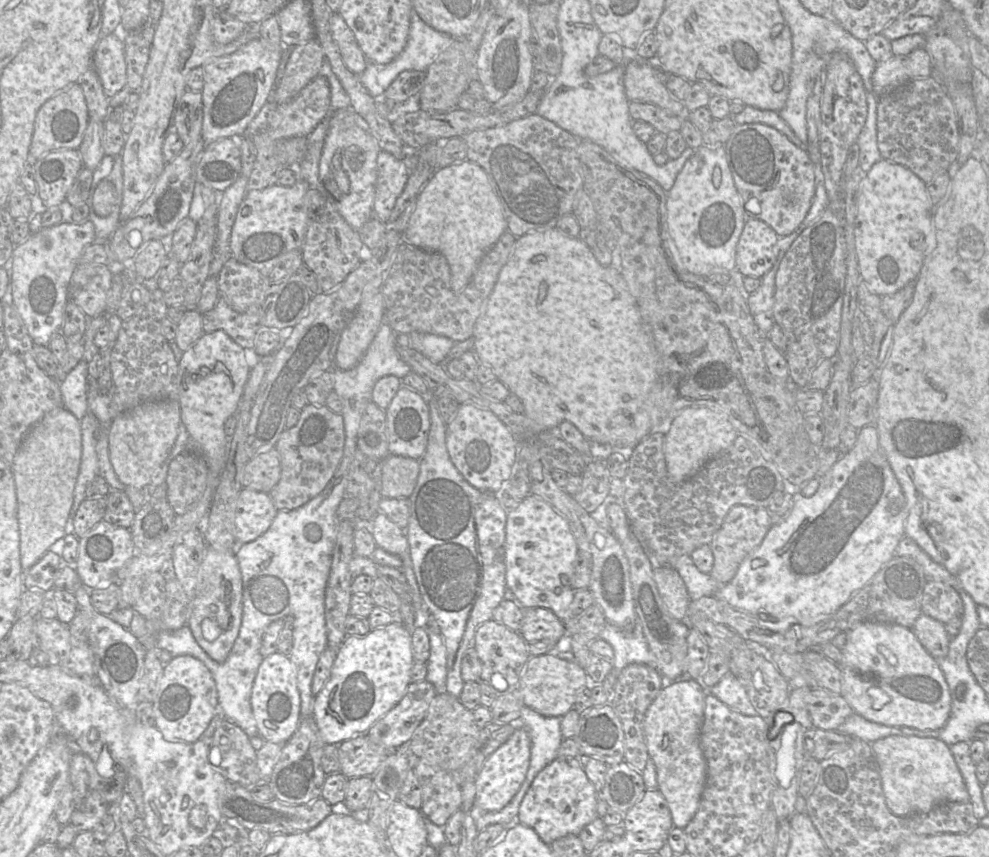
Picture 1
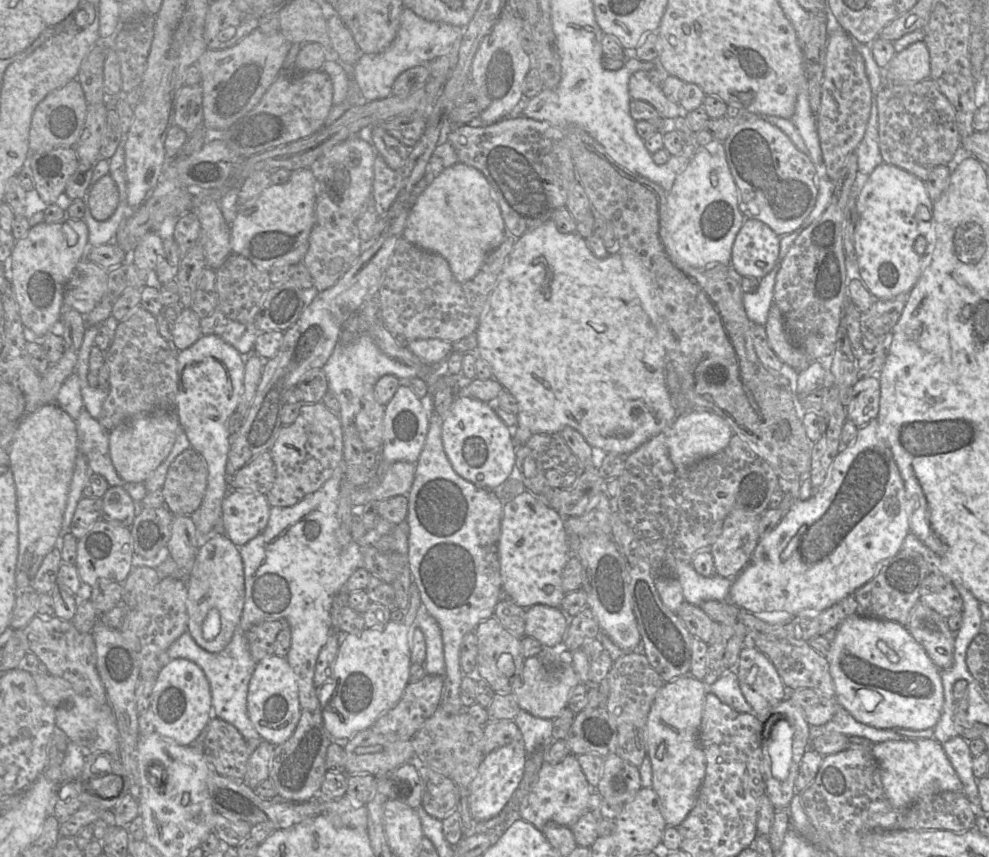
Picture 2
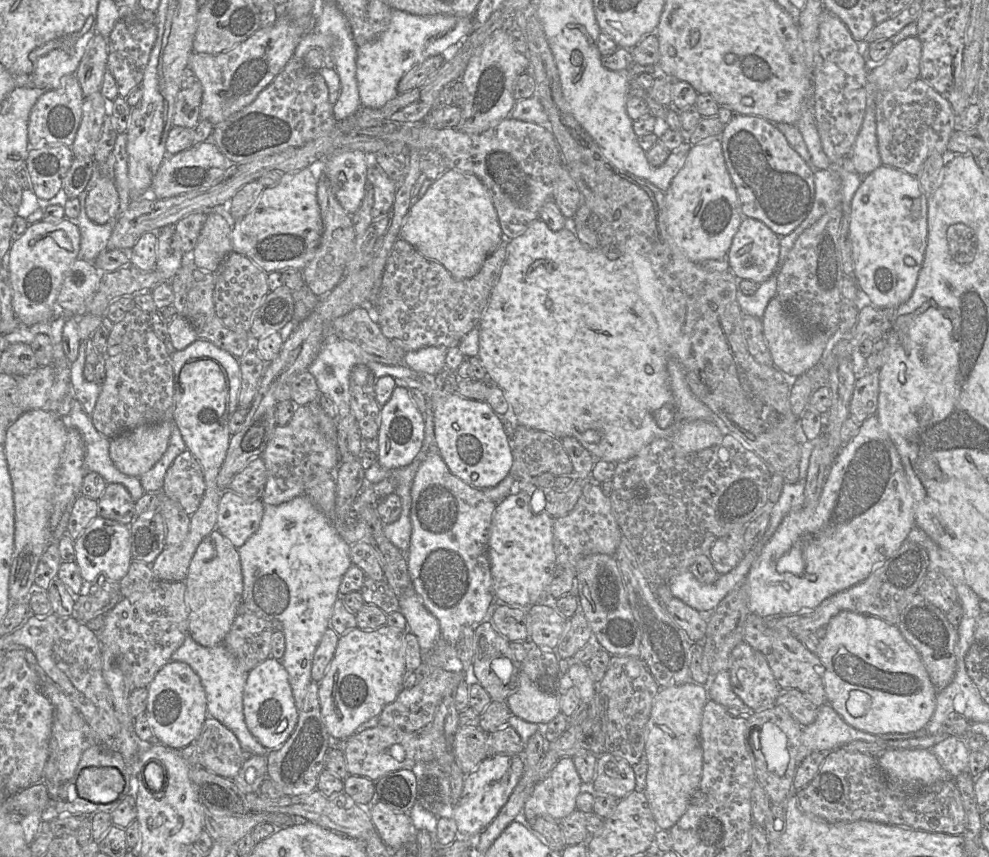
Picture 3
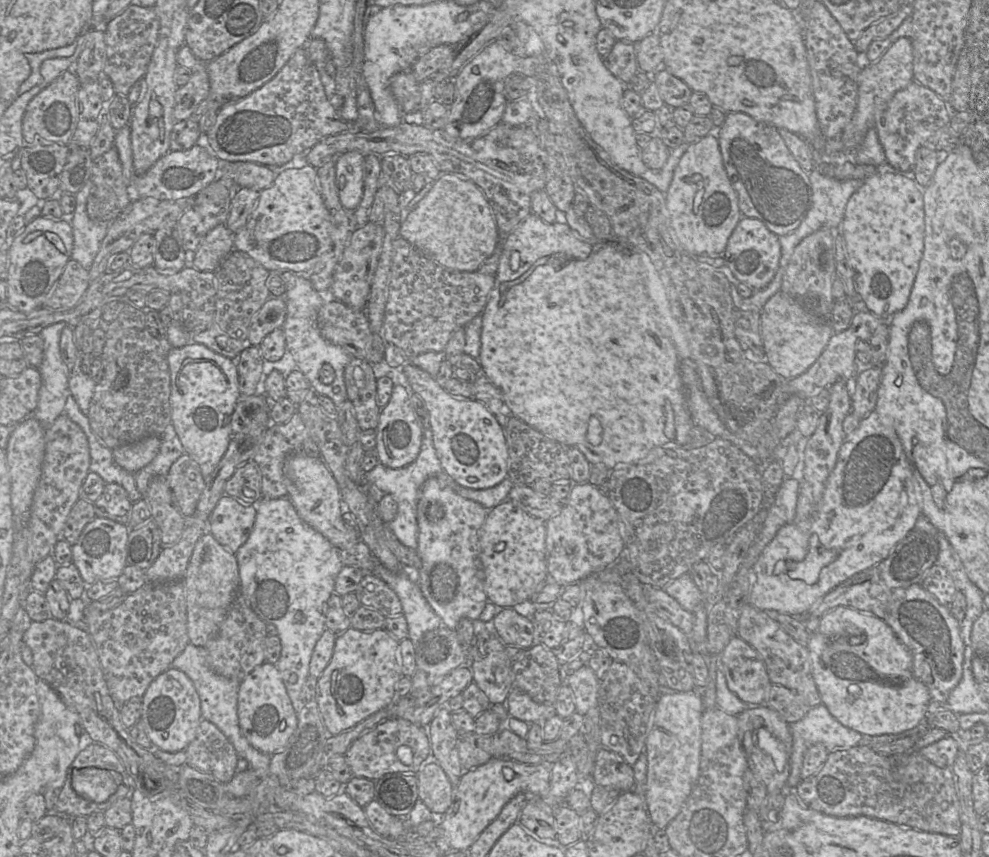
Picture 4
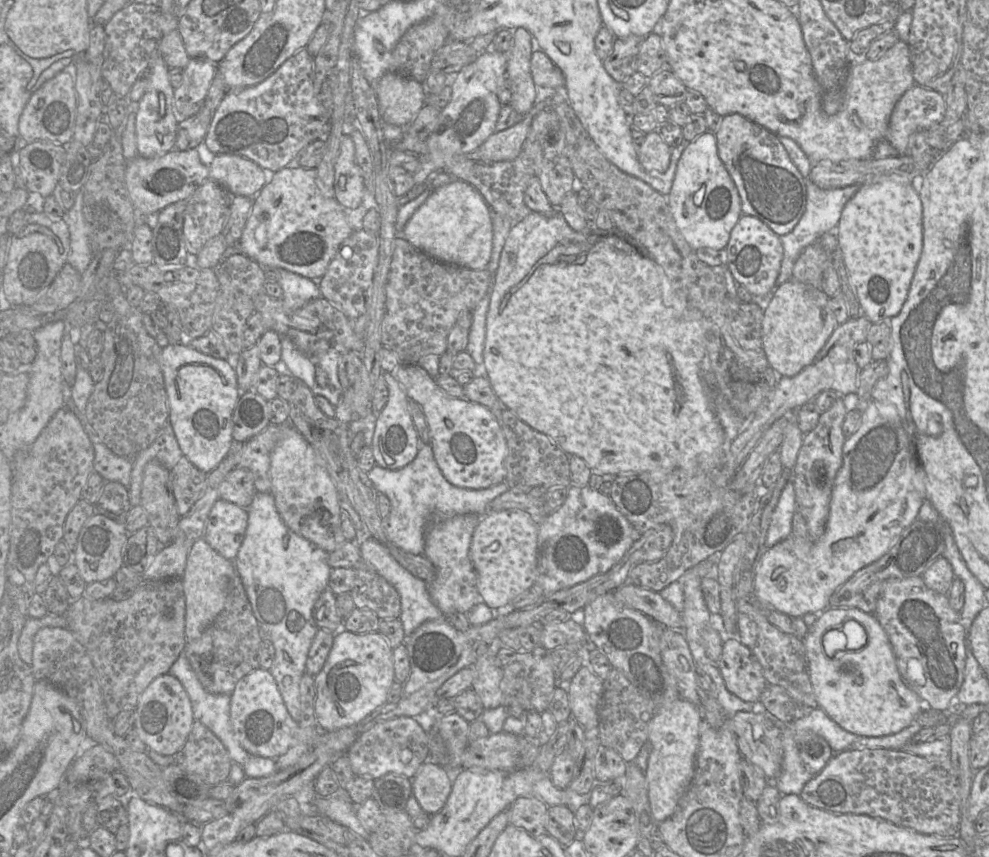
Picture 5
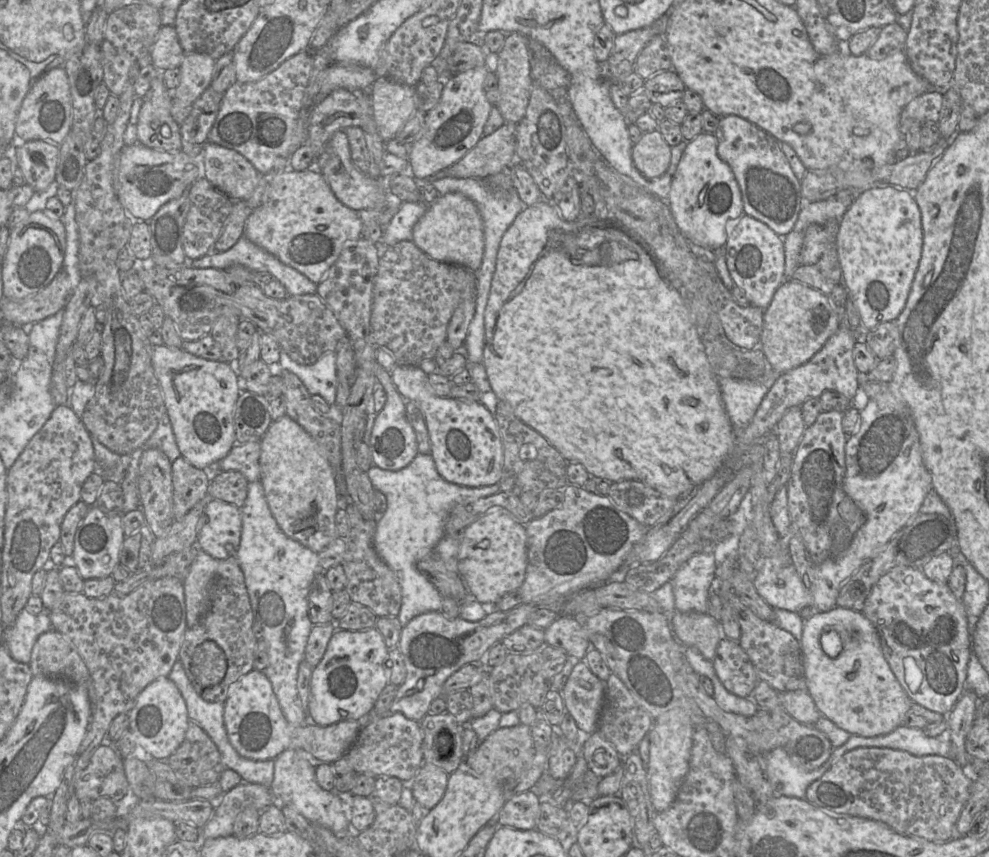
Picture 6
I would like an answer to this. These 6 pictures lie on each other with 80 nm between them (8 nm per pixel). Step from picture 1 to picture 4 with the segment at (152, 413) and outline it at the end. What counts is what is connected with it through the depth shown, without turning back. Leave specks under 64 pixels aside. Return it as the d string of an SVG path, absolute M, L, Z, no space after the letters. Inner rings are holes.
M149 436L134 443L112 449L113 459L121 468L135 473L148 465L157 455L161 436Z

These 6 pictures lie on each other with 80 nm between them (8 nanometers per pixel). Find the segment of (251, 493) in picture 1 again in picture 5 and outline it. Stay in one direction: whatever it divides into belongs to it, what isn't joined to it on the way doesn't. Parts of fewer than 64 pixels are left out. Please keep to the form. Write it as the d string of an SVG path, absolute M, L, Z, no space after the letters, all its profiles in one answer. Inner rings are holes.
M219 498L209 512L203 538L221 556L234 561L247 523L247 508Z

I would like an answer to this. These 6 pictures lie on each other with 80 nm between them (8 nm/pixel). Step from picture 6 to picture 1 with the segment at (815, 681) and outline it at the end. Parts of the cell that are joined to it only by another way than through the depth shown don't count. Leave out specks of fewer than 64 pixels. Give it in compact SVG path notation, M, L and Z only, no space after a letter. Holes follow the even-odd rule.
M861 622L847 633L838 667L842 673L841 695L854 713L866 720L894 727L940 731L949 719L951 696L938 661L921 645L911 628L896 624Z

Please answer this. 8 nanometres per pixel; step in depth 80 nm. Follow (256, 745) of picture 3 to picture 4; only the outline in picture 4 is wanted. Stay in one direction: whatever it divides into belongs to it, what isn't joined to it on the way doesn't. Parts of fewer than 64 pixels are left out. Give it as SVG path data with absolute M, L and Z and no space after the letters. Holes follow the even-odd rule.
M188 643L185 649L172 661L171 667L184 672L192 681L200 698L202 719L216 725L234 746L239 758L244 758L249 768L256 772L268 772L271 755L253 747L241 732L238 714L237 699L241 681L236 681L215 673L208 665L205 647Z

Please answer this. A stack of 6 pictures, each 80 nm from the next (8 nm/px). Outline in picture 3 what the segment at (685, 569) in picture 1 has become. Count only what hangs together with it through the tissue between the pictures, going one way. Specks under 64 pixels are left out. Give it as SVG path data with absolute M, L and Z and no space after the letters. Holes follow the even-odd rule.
M749 550L731 571L719 575L712 584L701 583L687 570L672 577L668 586L675 598L708 615L737 584L745 580L752 563L753 556Z

